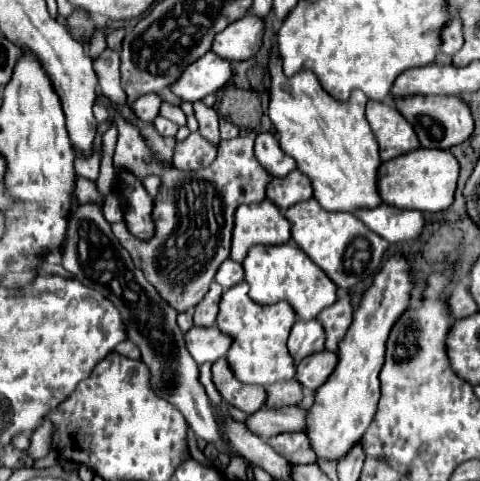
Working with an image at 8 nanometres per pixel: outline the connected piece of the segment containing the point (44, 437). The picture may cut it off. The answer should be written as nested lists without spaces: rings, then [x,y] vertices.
[[[43,421],[29,437],[29,447],[25,449],[25,453],[29,457],[33,457],[35,461],[37,459],[43,459],[47,457],[49,453],[49,443],[51,443],[51,423],[49,421]]]

